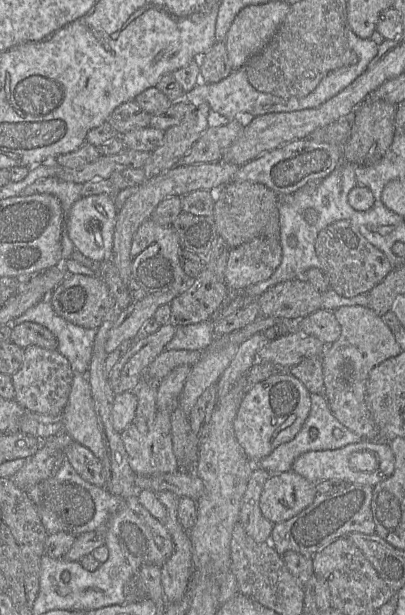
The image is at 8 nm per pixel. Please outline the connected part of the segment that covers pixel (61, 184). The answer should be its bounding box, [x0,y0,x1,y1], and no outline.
[20,177,83,219]

